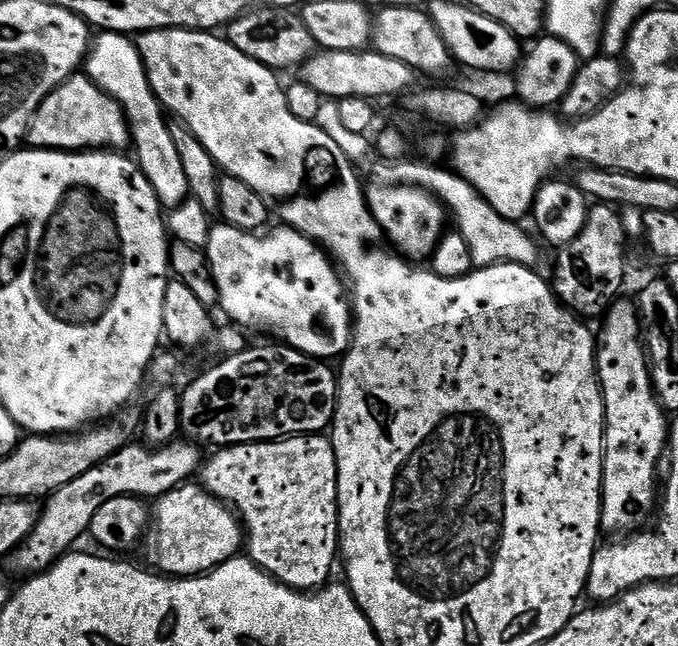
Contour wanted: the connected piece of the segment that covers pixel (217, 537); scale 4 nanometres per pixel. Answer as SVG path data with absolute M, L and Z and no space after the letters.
M189 482L175 488L173 492L167 492L165 496L155 501L154 528L156 532L149 531L146 536L148 544L148 560L157 564L159 571L168 578L191 578L202 576L212 572L218 566L225 564L227 560L237 559L239 550L246 540L246 532L242 527L235 511L218 497L212 496L199 483Z

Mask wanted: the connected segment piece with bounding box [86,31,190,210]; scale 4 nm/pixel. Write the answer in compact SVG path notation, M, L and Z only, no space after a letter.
M105 32L99 33L100 40L93 39L88 49L86 57L87 63L96 64L100 60L100 55L104 52L104 44L113 40L114 43L104 52L104 61L100 64L100 72L96 68L87 69L86 74L94 81L98 81L100 88L110 98L114 98L124 108L124 113L128 119L128 131L131 143L136 144L134 159L146 174L150 186L154 186L154 194L160 199L161 205L165 209L173 210L189 199L188 183L186 173L182 167L182 158L178 158L178 149L174 146L174 138L170 138L168 129L170 120L166 115L166 109L154 94L154 90L148 81L148 75L144 69L144 61L139 58L127 60L124 57L124 48L120 43L126 40L125 33Z

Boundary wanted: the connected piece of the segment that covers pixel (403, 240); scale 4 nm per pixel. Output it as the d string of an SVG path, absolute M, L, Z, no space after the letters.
M376 184L369 187L366 192L368 198L368 208L372 211L374 219L380 223L381 228L386 233L386 240L389 245L399 255L413 261L424 262L431 257L436 250L436 245L440 243L445 235L444 216L446 220L446 209L439 200L430 192L425 192L423 188L409 188L407 186L389 186L387 184Z

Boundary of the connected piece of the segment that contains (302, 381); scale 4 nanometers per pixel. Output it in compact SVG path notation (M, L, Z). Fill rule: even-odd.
M272 342L269 348L249 346L237 356L224 356L221 361L209 372L202 373L188 389L180 392L180 430L191 443L197 446L263 444L289 436L320 434L331 429L336 418L338 395L338 376L334 368L331 368L331 363L279 342Z

